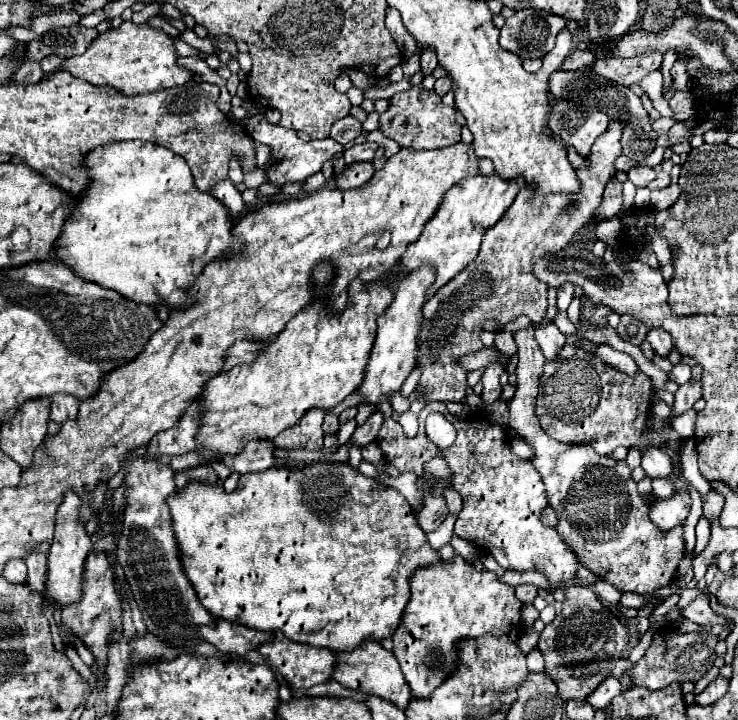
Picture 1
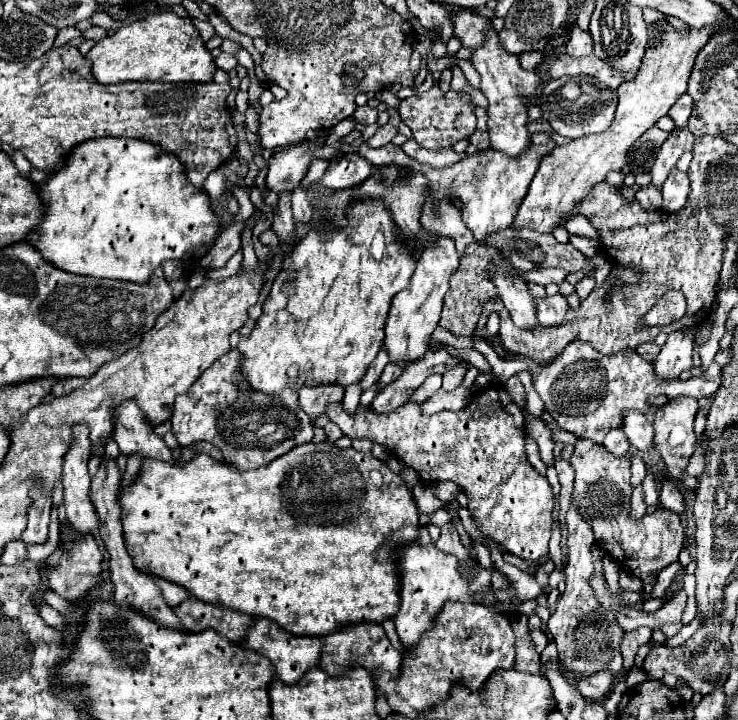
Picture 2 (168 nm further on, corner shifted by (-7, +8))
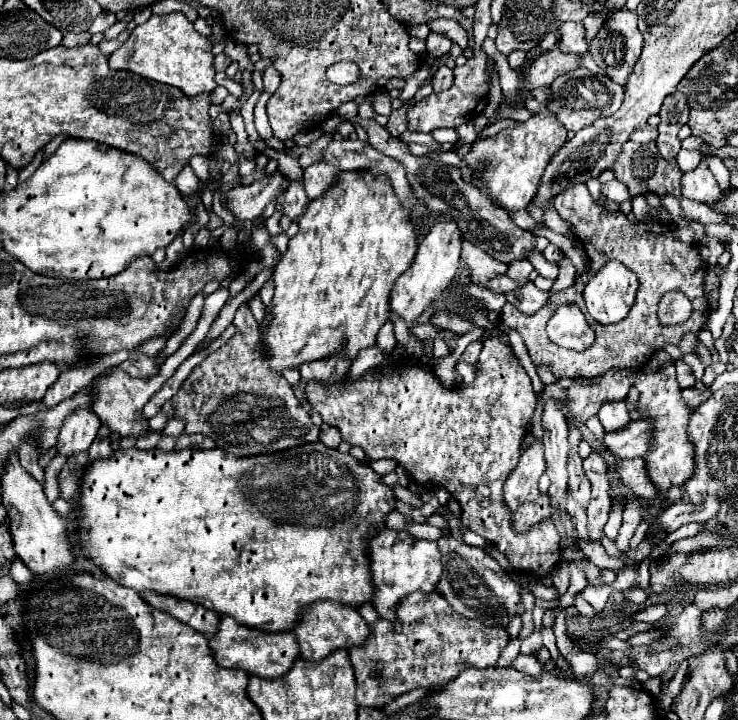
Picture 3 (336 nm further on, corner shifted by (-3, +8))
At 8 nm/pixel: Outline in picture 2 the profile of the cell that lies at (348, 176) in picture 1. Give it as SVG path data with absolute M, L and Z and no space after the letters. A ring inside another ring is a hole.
M343 154L329 160L329 168L321 178L321 184L331 190L349 190L363 184L371 176L371 164L359 154Z

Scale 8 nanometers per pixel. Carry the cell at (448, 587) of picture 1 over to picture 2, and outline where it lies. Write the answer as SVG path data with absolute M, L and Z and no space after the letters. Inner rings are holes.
M397 546L399 554L399 570L401 570L401 586L399 586L399 610L393 618L397 634L401 638L403 648L411 650L419 642L421 634L431 626L435 614L443 608L445 602L473 602L475 594L483 594L483 604L491 608L495 604L495 594L489 590L493 570L471 570L469 574L459 572L459 562L455 556L441 552L437 546Z

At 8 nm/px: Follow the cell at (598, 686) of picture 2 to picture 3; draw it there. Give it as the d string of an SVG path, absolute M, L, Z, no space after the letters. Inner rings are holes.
M521 654L521 656L515 658L513 666L515 666L517 670L529 674L529 676L539 676L539 674L545 672L545 664L543 664L537 656L523 656L523 654Z

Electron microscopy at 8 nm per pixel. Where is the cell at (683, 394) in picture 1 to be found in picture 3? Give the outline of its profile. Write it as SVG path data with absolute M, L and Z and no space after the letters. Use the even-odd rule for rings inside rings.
M635 420L631 426L607 432L603 446L609 448L617 458L645 458L651 450L651 434L653 434L653 422L647 420Z

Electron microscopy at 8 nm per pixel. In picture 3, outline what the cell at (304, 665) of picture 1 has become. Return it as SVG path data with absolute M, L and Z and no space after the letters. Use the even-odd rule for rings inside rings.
M223 616L223 622L219 622L219 634L215 634L213 640L209 640L209 646L215 650L219 666L239 668L261 678L281 678L283 674L287 674L287 670L293 668L295 660L299 658L299 642L291 632L287 634L261 632L237 624L233 618L227 616Z

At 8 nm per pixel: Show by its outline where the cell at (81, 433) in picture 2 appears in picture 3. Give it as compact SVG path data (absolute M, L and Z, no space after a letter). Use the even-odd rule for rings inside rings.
M91 408L75 410L61 426L59 440L57 440L57 454L65 458L73 458L83 450L89 450L91 442L97 436L101 422L95 418Z

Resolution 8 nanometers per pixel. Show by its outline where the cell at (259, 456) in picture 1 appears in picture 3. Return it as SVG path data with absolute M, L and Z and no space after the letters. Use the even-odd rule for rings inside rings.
M247 303L237 308L232 324L236 332L231 340L195 366L179 392L171 398L175 418L185 422L183 432L205 434L217 444L217 448L241 458L315 442L319 438L319 428L295 398L289 382L283 376L271 374L268 361L261 355L263 345L259 325ZM239 352L245 354L239 356Z

